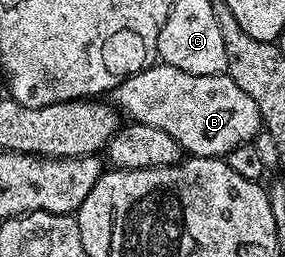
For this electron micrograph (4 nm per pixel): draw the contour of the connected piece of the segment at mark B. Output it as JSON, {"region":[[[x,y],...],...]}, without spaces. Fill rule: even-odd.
{"region":[[[152,64],[147,70],[125,79],[114,91],[113,98],[118,109],[130,121],[153,124],[161,128],[161,132],[169,132],[169,136],[173,136],[173,140],[177,140],[177,144],[182,146],[188,155],[197,158],[223,158],[233,148],[254,143],[255,136],[261,129],[253,96],[249,96],[249,92],[241,92],[241,88],[237,88],[237,84],[227,73],[193,76],[189,72],[181,72],[181,68]]]}

